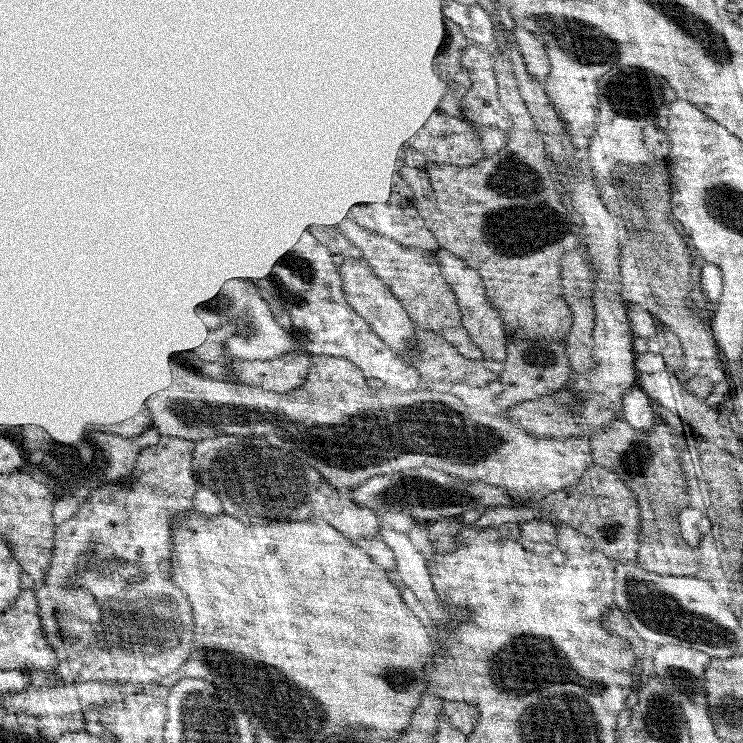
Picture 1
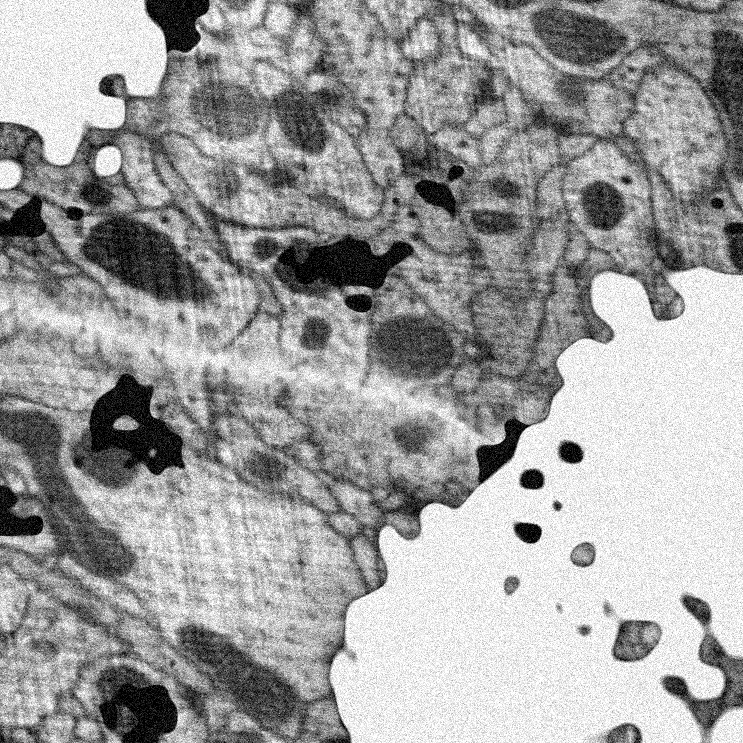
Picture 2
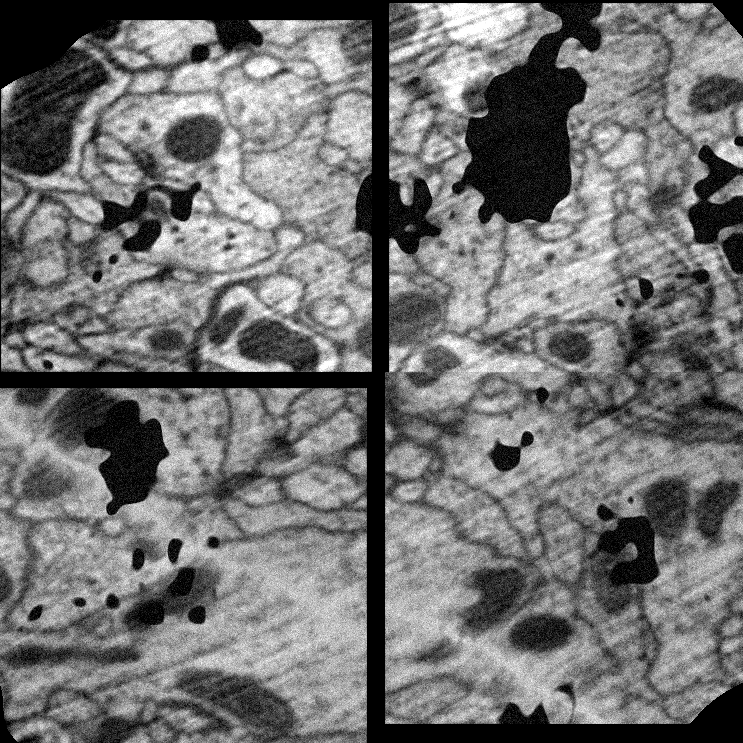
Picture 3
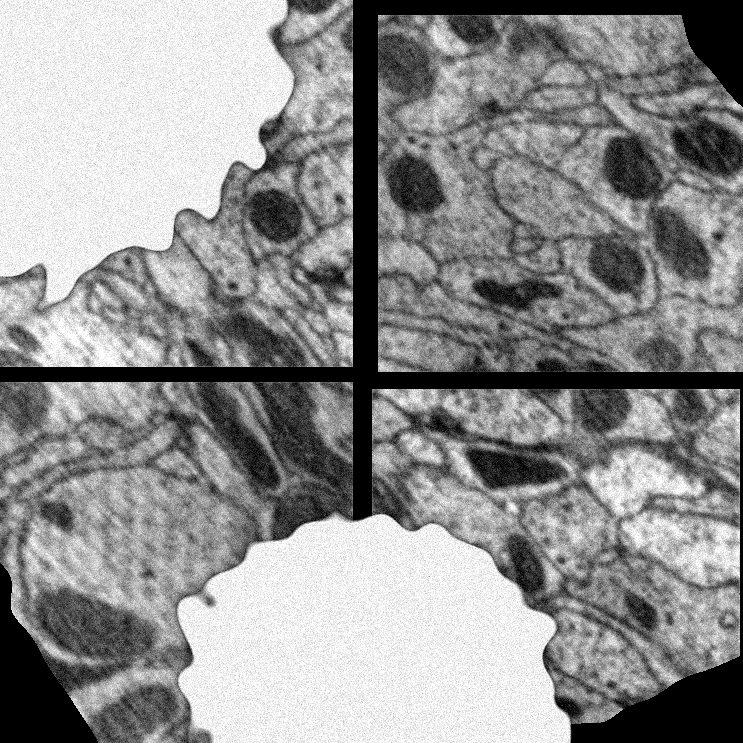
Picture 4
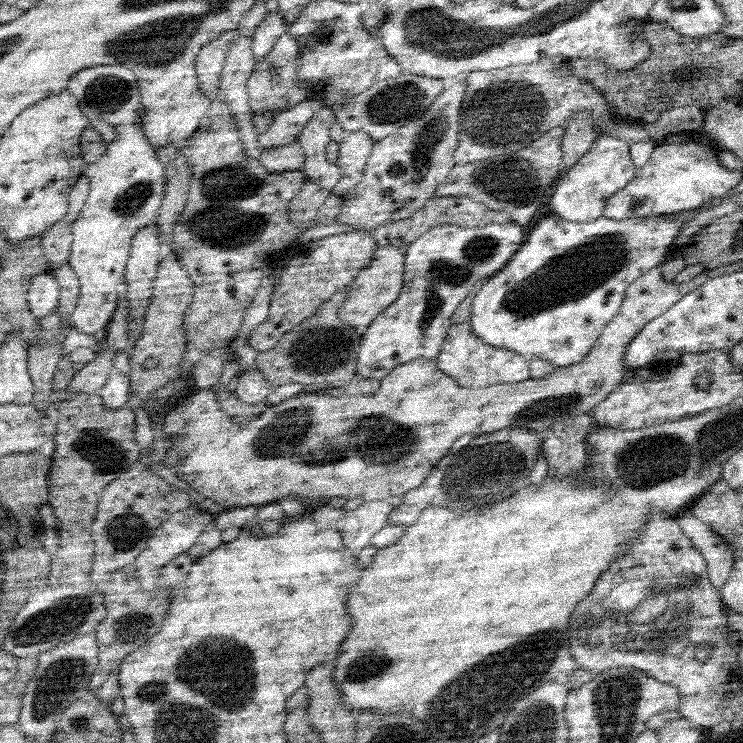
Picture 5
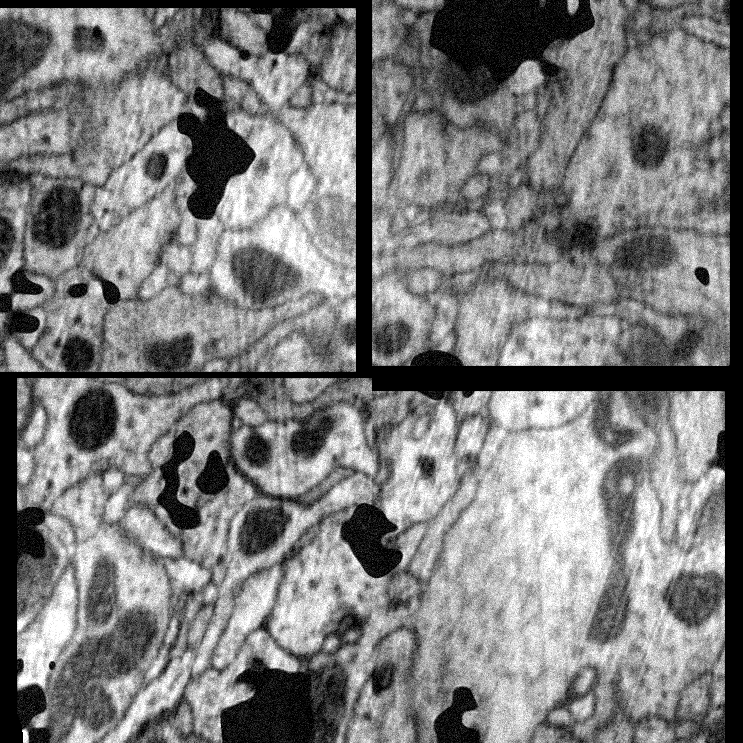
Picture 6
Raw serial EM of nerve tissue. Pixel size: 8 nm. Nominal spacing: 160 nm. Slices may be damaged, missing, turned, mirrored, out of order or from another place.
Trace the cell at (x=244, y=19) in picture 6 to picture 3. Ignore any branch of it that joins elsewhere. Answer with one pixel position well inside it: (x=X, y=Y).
(x=633, y=145)

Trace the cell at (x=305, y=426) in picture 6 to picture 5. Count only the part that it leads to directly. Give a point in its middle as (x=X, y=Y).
(x=440, y=268)

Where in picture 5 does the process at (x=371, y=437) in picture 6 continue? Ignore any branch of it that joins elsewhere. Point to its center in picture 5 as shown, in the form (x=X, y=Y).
(x=375, y=447)

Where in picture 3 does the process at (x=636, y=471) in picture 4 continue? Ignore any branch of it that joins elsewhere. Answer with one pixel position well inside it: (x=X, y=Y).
(x=46, y=334)

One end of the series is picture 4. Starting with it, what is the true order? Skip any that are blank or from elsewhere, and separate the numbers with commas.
4, 1, 5, 2, 3, 6

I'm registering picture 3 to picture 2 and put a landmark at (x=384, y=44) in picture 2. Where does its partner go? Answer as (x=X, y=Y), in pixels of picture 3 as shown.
(x=191, y=107)

